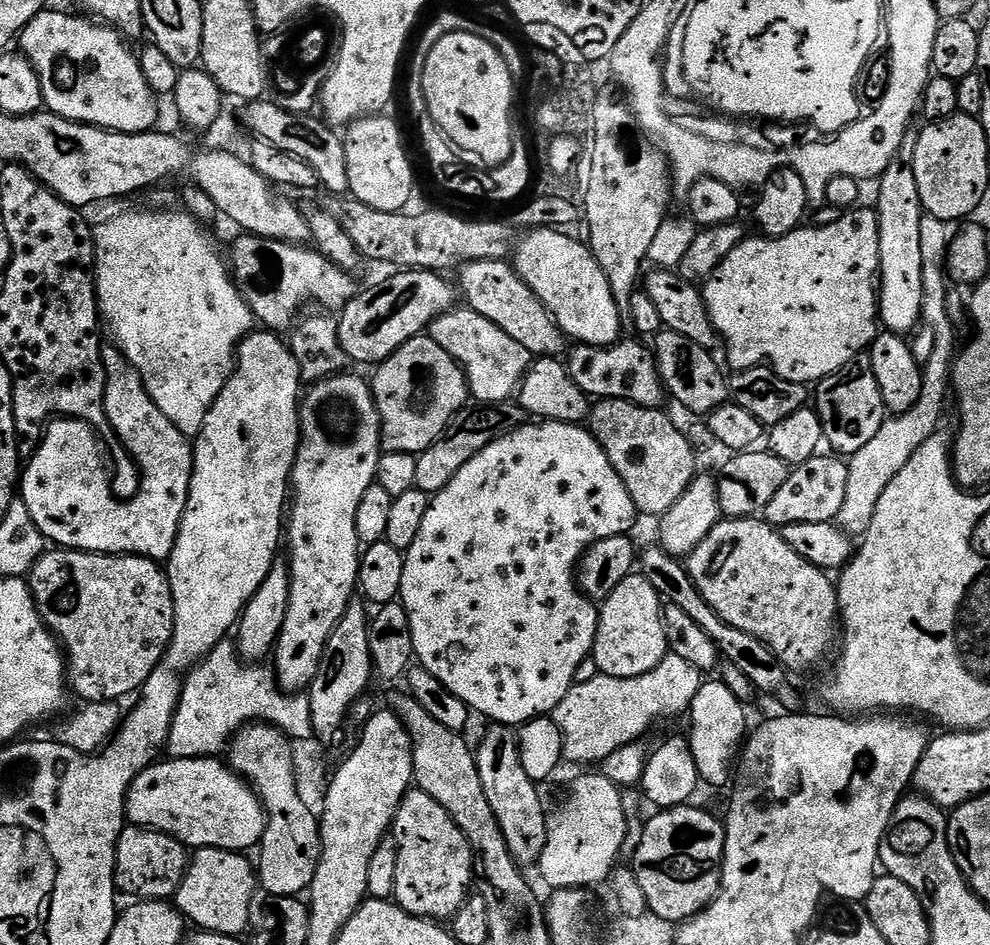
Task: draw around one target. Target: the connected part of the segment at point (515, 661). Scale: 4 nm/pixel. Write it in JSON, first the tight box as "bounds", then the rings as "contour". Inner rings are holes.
{"bounds":[399,420,638,726],"contour":[[[557,420],[547,422],[529,422],[521,424],[512,432],[498,438],[486,450],[482,450],[450,482],[442,491],[431,497],[432,505],[426,510],[426,519],[422,521],[422,531],[414,538],[414,546],[404,553],[404,573],[402,574],[402,590],[399,603],[410,614],[410,634],[414,638],[415,659],[419,667],[424,668],[450,694],[454,694],[473,713],[481,712],[486,719],[500,726],[523,726],[529,720],[547,717],[576,684],[578,666],[593,655],[596,646],[596,631],[601,613],[597,605],[580,591],[576,583],[576,569],[584,552],[594,542],[602,542],[602,538],[627,536],[633,530],[632,523],[638,519],[638,513],[622,478],[614,470],[604,447],[593,438],[587,427],[574,424],[559,424]]]}

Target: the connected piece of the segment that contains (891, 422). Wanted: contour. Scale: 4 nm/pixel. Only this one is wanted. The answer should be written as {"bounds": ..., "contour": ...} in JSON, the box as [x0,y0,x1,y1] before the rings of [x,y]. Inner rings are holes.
{"bounds":[836,214,958,538],"contour":[[[925,214],[925,216],[922,218],[921,221],[921,253],[922,253],[922,266],[923,266],[923,282],[922,282],[922,312],[921,312],[921,319],[923,320],[923,323],[930,328],[932,331],[934,331],[934,349],[933,353],[930,354],[930,359],[926,365],[924,365],[922,374],[923,374],[923,384],[922,384],[922,393],[919,395],[919,400],[914,404],[914,406],[908,410],[906,413],[899,413],[897,416],[889,417],[888,419],[885,419],[885,422],[880,430],[876,434],[874,434],[874,438],[870,440],[867,444],[862,446],[861,450],[858,450],[855,452],[855,454],[852,457],[849,457],[848,460],[848,476],[847,476],[847,486],[846,486],[846,499],[842,504],[842,509],[839,510],[839,514],[836,519],[837,527],[843,529],[845,533],[848,535],[854,537],[854,538],[860,538],[863,537],[866,530],[870,528],[871,519],[874,518],[874,510],[877,509],[878,502],[880,501],[880,498],[882,498],[882,494],[884,493],[884,490],[886,490],[887,486],[894,480],[895,475],[898,474],[900,470],[902,470],[903,466],[906,466],[906,462],[910,460],[910,458],[913,457],[914,451],[918,450],[920,446],[926,441],[928,441],[933,434],[935,434],[936,431],[939,431],[939,428],[941,427],[940,420],[942,418],[942,414],[944,412],[944,406],[946,404],[946,398],[950,396],[951,391],[951,381],[952,381],[952,365],[955,363],[955,357],[958,350],[958,344],[956,348],[956,325],[953,323],[951,318],[949,317],[948,312],[948,297],[950,295],[950,289],[947,288],[946,282],[948,283],[947,277],[946,277],[946,263],[947,263],[947,254],[948,254],[948,246],[950,243],[950,231],[948,232],[949,225],[940,219],[936,219],[933,216],[929,216]]]}

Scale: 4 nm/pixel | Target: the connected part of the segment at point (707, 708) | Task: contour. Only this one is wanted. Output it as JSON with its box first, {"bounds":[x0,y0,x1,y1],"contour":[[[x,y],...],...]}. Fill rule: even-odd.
{"bounds":[687,678,750,785],"contour":[[[716,678],[704,682],[695,695],[690,709],[692,736],[687,737],[687,742],[692,747],[694,762],[705,785],[729,783],[734,772],[734,761],[750,732],[748,712],[749,709],[740,699]]]}

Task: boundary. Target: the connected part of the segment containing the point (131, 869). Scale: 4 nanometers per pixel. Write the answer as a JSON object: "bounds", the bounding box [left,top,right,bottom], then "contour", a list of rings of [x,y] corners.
{"bounds":[116,826,189,901],"contour":[[[126,826],[116,847],[117,889],[140,900],[171,901],[182,886],[189,863],[189,849],[178,838],[139,826]]]}

